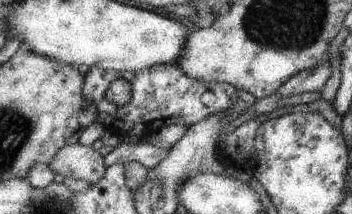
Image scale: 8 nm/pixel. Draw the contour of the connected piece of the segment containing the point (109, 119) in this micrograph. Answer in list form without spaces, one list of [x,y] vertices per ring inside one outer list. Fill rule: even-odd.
[[[162,64],[138,72],[120,72],[111,69],[92,69],[84,78],[82,94],[88,102],[98,106],[98,118],[105,131],[112,130],[121,138],[137,136],[149,138],[162,127],[169,125],[192,126],[206,118],[229,110],[239,101],[238,90],[230,84],[192,80],[178,66]],[[124,78],[132,86],[132,98],[124,106],[116,106],[106,100],[106,90],[112,80]]]

